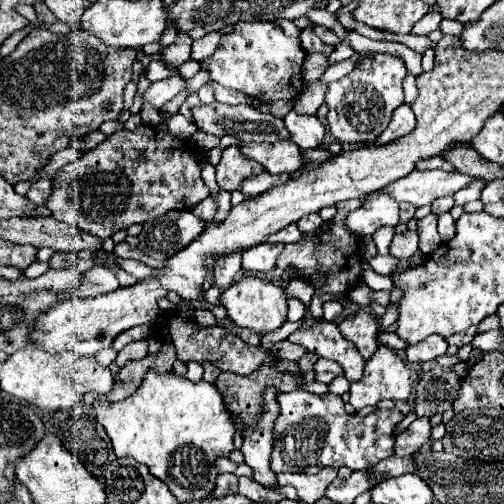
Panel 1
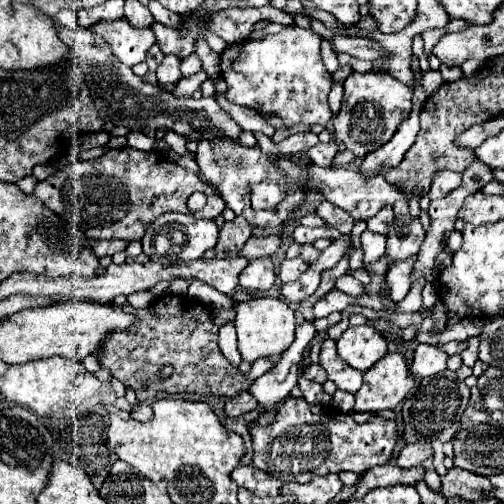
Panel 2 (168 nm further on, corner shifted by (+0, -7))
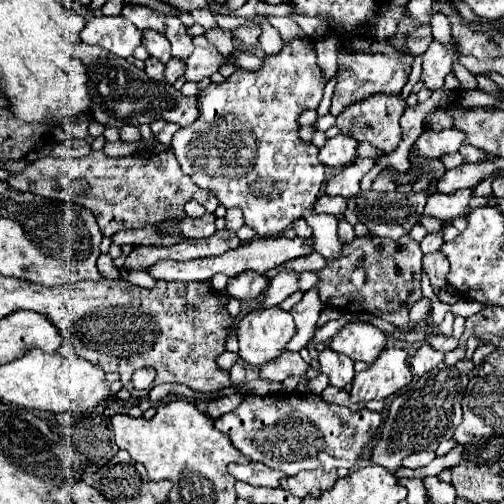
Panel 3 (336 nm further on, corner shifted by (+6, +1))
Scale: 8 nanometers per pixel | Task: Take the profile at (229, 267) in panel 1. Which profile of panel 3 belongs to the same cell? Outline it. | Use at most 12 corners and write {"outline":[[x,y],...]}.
{"outline":[[240,208],[226,210],[226,230],[244,226]]}

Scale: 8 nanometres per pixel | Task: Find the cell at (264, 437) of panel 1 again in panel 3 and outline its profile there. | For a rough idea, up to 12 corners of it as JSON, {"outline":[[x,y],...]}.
{"outline":[[316,288],[290,310],[296,334],[286,352],[298,352],[312,340],[322,308]]}

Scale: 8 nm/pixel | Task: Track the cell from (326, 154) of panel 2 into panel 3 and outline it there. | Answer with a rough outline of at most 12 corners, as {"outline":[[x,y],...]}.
{"outline":[[344,134],[328,138],[318,160],[342,168],[356,160],[358,142]]}

